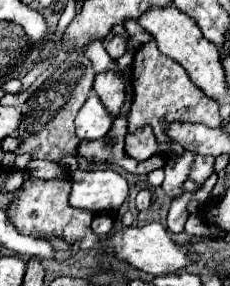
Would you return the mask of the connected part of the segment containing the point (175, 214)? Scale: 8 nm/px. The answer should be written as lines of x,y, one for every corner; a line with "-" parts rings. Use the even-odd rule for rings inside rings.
192,192
184,194
182,198
172,200
172,208
170,208
170,212
168,212
168,228
170,228
170,232
178,234
178,232
184,230
184,222
186,222
186,218
188,218
186,204
190,202
190,198
192,198

